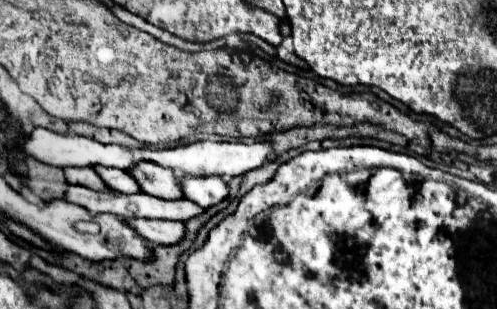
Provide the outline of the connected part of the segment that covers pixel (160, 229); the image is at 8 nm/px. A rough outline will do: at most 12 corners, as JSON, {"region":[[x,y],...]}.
{"region":[[125,219],[149,243],[173,245],[183,223]]}

